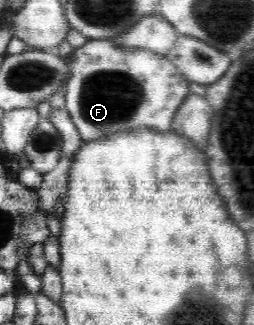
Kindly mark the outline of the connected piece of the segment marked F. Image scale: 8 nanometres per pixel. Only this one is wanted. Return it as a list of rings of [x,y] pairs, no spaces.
[[[89,40],[83,47],[75,49],[68,64],[71,77],[66,85],[65,108],[80,133],[82,141],[97,141],[113,137],[131,128],[151,128],[169,133],[177,108],[191,93],[190,82],[177,70],[165,55],[148,49],[128,49],[108,40]]]

